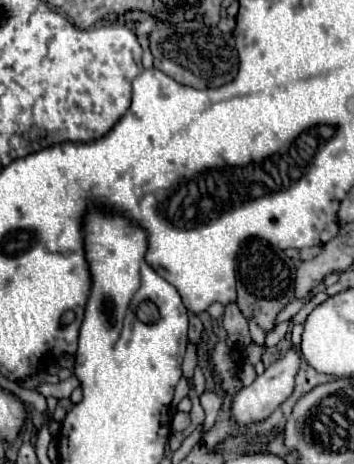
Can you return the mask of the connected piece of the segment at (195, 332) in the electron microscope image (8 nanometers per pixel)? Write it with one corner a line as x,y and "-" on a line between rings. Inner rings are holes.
190,313
190,331
188,331
188,337
190,337
190,341
192,343
200,343
200,335
202,335
202,323
200,323
200,319
194,315
194,313

